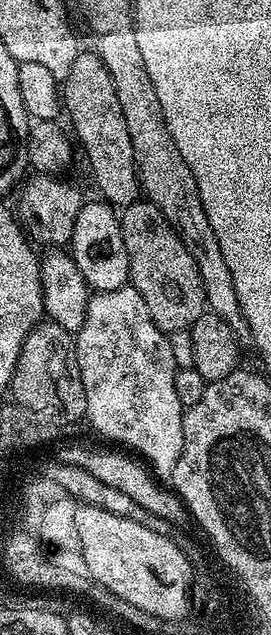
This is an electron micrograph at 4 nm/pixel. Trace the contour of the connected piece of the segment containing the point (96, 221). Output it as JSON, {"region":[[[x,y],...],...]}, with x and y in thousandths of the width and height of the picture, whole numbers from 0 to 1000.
{"region":[[[380,315],[314,317],[288,334],[288,346],[273,346],[273,365],[258,383],[258,398],[284,413],[288,424],[343,458],[432,457],[476,449],[472,405],[465,403],[465,378],[450,378],[450,359],[432,332]]]}

